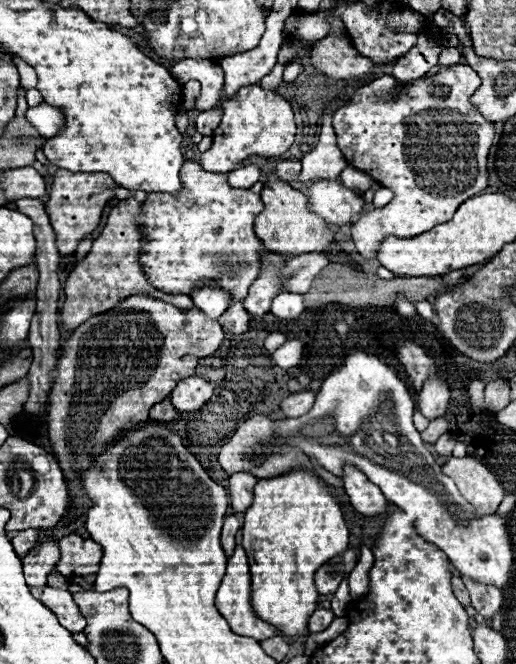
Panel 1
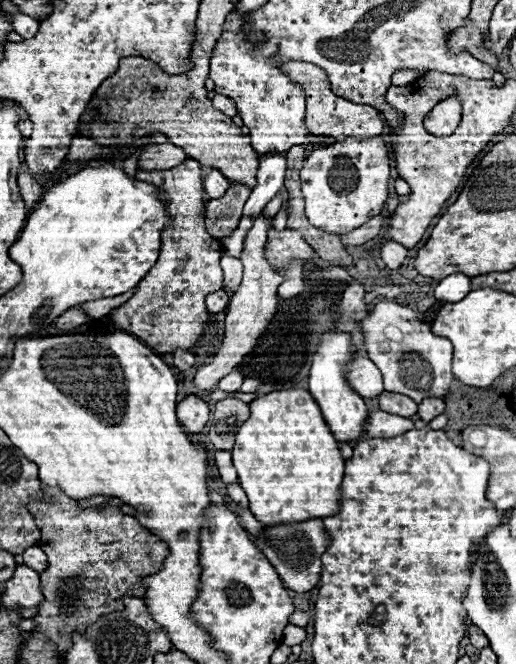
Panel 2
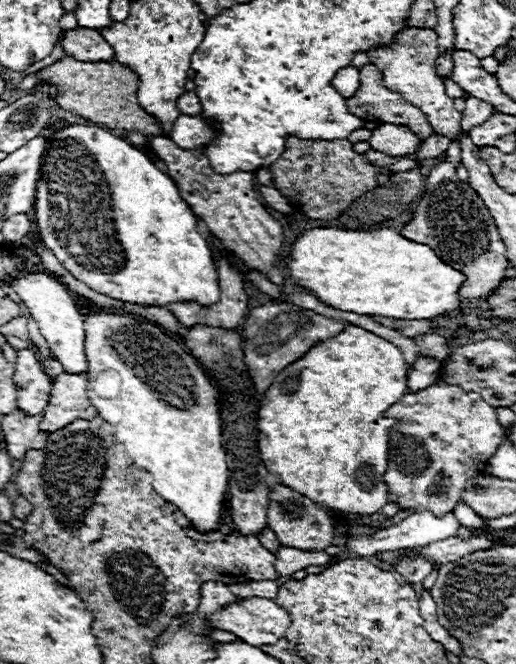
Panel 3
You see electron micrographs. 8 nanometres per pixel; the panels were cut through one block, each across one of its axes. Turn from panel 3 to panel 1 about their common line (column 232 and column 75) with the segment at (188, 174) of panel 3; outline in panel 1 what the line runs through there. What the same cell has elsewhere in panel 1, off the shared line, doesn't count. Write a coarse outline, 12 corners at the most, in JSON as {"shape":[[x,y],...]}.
{"shape":[[54,174],[46,212],[62,256],[98,228],[108,174]]}

